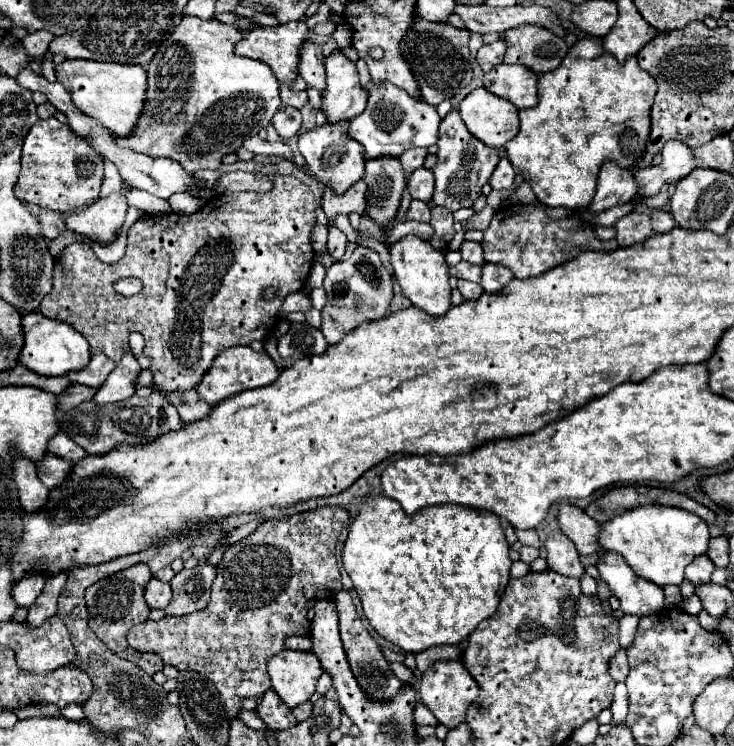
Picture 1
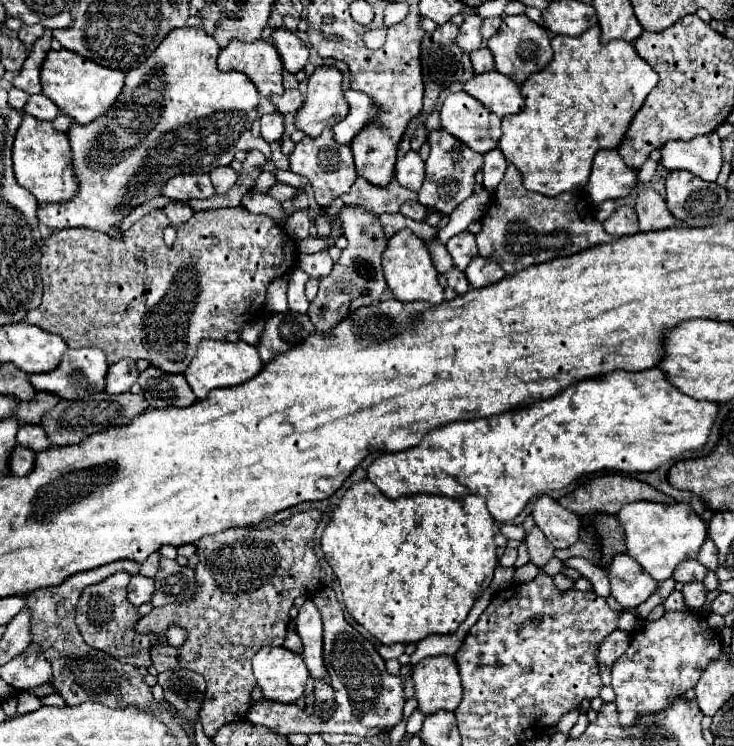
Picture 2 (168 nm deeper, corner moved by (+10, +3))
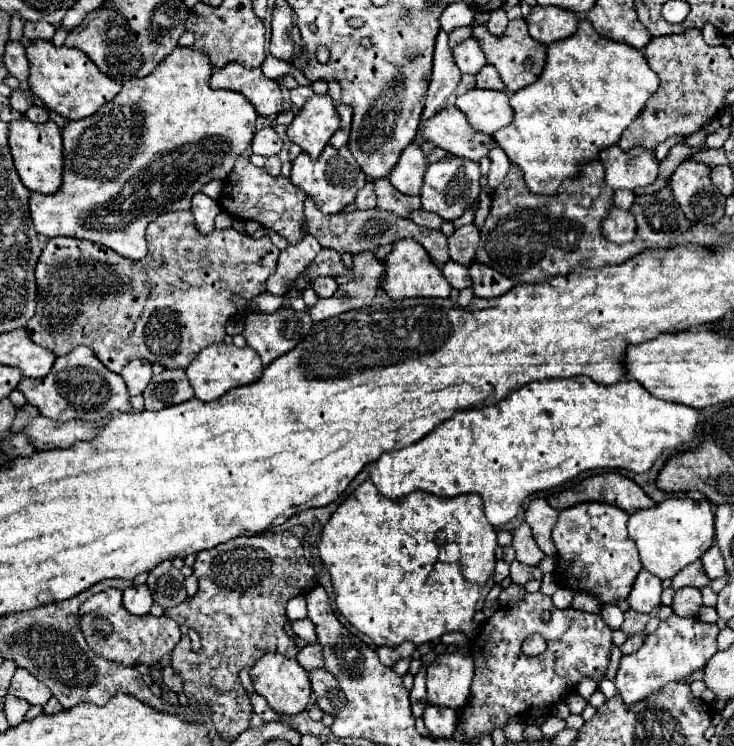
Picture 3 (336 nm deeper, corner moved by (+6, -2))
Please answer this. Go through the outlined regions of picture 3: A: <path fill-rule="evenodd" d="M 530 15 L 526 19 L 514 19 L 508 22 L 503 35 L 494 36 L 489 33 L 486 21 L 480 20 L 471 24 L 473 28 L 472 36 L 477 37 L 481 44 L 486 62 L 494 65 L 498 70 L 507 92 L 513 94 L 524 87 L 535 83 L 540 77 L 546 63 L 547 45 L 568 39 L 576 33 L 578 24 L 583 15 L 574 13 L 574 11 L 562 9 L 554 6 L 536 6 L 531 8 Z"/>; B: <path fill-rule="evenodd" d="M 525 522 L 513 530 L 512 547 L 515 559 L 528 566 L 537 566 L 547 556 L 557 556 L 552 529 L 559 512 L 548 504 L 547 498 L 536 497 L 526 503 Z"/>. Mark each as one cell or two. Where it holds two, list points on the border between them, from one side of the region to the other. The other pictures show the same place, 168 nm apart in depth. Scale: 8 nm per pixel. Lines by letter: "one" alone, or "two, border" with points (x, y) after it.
A: two, border (525, 19), (529, 34), (546, 46)
B: two, border (525, 521), (533, 534), (535, 543), (545, 554)

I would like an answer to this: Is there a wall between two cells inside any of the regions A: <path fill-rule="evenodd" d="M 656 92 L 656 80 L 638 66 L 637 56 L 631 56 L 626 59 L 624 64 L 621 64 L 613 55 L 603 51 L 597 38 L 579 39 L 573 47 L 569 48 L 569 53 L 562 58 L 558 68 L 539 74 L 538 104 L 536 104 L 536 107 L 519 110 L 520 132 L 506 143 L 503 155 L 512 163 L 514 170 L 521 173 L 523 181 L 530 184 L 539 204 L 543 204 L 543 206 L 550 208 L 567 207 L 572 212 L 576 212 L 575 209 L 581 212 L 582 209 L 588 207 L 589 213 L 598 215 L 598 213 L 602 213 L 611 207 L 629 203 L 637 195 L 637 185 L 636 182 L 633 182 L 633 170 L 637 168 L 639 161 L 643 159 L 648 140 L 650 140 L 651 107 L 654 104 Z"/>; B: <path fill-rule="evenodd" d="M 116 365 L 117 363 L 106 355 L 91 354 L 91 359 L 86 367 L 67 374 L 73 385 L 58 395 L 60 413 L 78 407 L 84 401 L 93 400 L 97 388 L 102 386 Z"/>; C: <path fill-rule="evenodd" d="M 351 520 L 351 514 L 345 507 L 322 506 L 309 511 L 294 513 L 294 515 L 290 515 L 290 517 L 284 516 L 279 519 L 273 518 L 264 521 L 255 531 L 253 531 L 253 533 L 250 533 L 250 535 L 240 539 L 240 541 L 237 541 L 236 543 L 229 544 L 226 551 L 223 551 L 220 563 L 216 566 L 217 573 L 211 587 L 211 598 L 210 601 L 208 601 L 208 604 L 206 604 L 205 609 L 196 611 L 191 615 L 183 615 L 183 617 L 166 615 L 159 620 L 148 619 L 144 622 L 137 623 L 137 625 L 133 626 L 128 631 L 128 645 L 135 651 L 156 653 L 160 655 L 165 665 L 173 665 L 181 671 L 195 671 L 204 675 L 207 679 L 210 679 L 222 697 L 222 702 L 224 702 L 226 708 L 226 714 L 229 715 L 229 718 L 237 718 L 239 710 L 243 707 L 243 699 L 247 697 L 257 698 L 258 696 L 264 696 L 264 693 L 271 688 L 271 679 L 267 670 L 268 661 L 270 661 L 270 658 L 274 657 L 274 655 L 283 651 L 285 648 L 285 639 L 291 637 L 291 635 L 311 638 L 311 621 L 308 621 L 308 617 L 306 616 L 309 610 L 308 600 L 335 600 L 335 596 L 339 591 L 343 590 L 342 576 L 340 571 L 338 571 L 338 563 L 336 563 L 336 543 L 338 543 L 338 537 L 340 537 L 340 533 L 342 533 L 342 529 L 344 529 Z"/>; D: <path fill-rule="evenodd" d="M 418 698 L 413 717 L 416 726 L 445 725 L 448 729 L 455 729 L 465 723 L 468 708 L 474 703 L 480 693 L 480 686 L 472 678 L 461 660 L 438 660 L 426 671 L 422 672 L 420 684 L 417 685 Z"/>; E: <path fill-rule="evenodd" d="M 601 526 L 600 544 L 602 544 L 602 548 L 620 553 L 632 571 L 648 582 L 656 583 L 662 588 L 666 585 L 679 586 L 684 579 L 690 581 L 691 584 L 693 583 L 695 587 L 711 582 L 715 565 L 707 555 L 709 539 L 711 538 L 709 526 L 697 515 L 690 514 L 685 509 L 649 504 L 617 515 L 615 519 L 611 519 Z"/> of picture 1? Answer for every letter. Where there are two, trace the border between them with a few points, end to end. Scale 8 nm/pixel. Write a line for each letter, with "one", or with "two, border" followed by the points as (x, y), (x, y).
A: two, border (632, 172), (622, 169), (612, 161), (606, 161), (598, 171), (595, 191), (588, 206)
B: two, border (72, 383), (79, 382), (96, 388)
C: one
D: two, border (419, 699), (429, 711), (438, 723)
E: two, border (706, 554), (698, 554), (685, 567), (685, 578)

